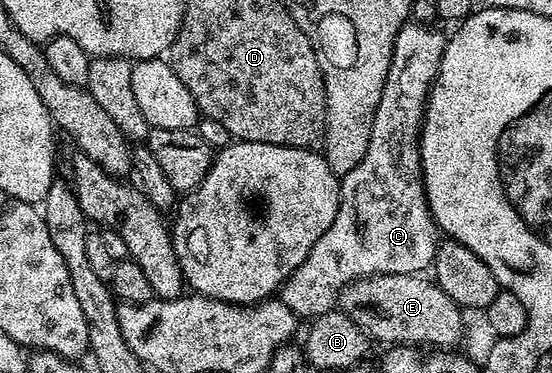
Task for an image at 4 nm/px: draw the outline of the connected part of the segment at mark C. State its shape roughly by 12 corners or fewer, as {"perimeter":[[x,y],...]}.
{"perimeter":[[446,36],[393,46],[367,153],[335,221],[286,277],[298,317],[367,275],[437,255],[421,124]]}

